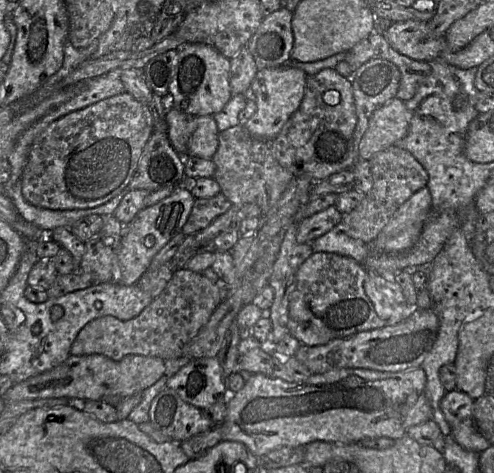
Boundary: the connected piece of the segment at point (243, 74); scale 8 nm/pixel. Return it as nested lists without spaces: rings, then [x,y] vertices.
[[[247,45],[230,59],[230,91],[232,96],[249,95],[249,89],[258,69]]]

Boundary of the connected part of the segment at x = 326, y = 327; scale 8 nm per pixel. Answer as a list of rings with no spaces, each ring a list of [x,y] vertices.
[[[313,252],[296,272],[295,288],[289,296],[289,317],[313,324],[331,339],[386,326],[387,323],[377,315],[364,290],[367,272],[363,264],[351,257]]]

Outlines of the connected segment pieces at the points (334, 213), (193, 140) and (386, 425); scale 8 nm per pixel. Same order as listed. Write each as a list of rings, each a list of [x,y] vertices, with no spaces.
[[[332,205],[308,218],[301,219],[297,227],[297,242],[300,244],[312,243],[339,224],[341,217],[342,214],[338,211],[336,205]]]
[[[213,116],[196,117],[196,128],[189,140],[188,155],[212,160],[218,147],[218,136],[219,130]]]
[[[421,367],[398,372],[382,372],[363,368],[334,369],[313,374],[305,380],[287,382],[261,373],[250,374],[241,390],[226,403],[226,415],[219,425],[221,441],[243,443],[256,457],[280,447],[296,448],[314,441],[359,443],[367,438],[398,440],[414,425],[432,419],[432,408],[425,394],[426,374]]]

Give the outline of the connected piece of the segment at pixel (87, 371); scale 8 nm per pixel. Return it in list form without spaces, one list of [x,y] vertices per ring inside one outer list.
[[[101,354],[70,355],[53,369],[14,384],[2,399],[5,403],[61,397],[81,400],[101,400],[106,397],[124,399],[150,388],[165,374],[165,369],[165,361],[158,357],[128,355],[113,360]]]

